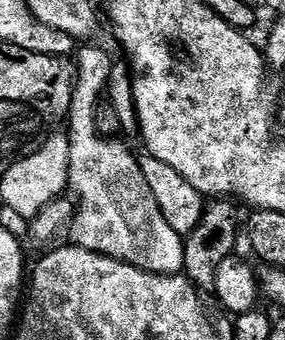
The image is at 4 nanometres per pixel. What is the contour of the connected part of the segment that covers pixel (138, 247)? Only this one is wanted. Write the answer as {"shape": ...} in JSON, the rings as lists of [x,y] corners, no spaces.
{"shape":[[[90,45],[76,57],[76,84],[74,98],[70,104],[68,136],[70,139],[70,185],[78,192],[74,219],[68,226],[69,239],[75,246],[98,252],[100,255],[115,257],[126,264],[135,265],[146,272],[181,274],[186,268],[186,242],[183,234],[174,230],[174,221],[166,218],[163,202],[154,194],[150,180],[146,178],[143,162],[121,139],[103,136],[99,132],[97,117],[100,110],[98,100],[110,81],[114,59],[104,47]]]}

